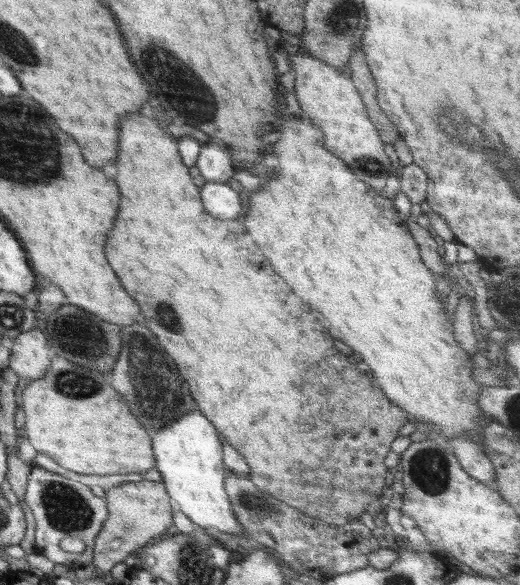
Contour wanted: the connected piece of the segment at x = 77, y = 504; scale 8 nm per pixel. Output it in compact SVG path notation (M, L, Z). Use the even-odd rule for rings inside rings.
M34 466L27 478L25 501L35 518L36 552L52 560L54 564L68 565L72 568L90 565L96 537L100 534L109 513L107 503L102 497L96 497L89 486L80 484L64 475ZM65 538L78 538L86 545L83 554L64 552L60 543Z

